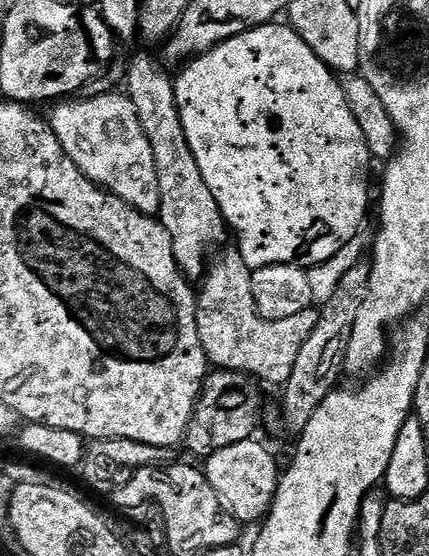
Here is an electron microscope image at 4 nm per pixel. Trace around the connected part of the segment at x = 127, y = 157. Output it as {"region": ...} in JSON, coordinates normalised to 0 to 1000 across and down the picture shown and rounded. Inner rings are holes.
{"region":[[[273,171],[207,173],[198,180],[145,185],[145,194],[119,214],[119,228],[166,291],[184,299],[214,331],[275,353],[319,381],[364,390],[375,378],[375,344],[361,277],[298,171]]]}

